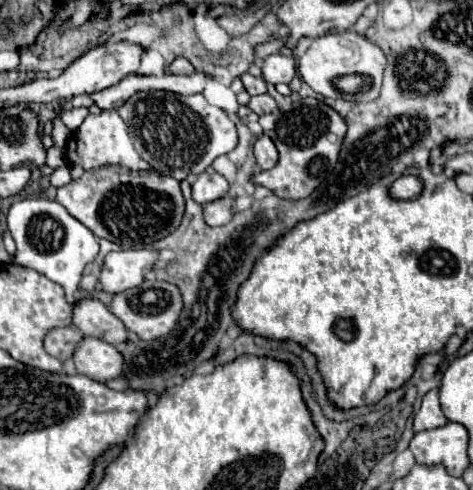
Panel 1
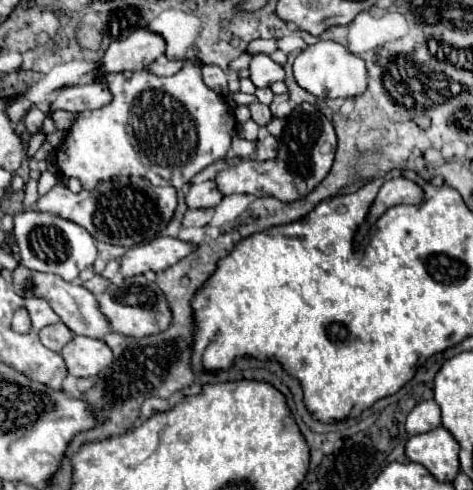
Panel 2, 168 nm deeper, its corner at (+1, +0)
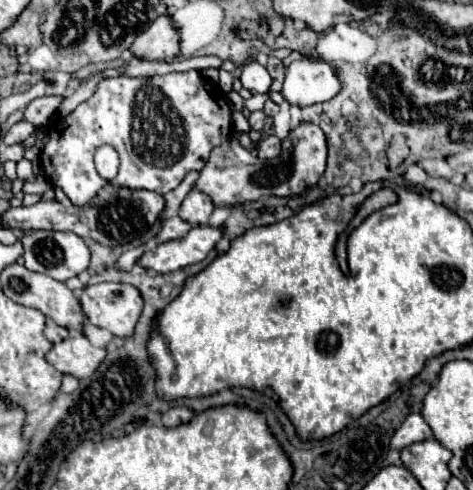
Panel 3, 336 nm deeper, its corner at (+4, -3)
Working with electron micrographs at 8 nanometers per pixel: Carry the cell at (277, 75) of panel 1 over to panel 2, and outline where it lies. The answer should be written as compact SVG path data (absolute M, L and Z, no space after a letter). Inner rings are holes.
M257 54L249 64L249 78L257 88L269 88L273 82L285 78L285 70L265 54Z

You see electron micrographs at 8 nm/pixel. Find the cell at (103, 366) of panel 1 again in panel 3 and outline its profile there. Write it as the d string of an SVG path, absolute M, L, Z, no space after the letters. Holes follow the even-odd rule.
M84 335L60 341L46 353L50 365L54 365L60 373L72 375L76 379L90 377L104 361L104 357L106 349L94 347Z

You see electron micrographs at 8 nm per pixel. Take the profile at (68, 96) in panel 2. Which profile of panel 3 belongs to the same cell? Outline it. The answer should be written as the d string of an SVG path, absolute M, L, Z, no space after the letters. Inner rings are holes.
M56 95L34 99L34 101L26 107L24 119L30 121L32 125L42 125L44 121L48 121L48 117L52 117L52 115L58 111L60 103L62 103L62 97L56 97Z

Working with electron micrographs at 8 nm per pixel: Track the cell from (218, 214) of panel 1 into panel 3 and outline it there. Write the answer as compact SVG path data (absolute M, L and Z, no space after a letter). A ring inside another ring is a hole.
M170 217L164 221L162 231L158 233L158 241L170 241L170 239L180 239L184 237L194 225L190 225L188 221L182 221L180 217Z

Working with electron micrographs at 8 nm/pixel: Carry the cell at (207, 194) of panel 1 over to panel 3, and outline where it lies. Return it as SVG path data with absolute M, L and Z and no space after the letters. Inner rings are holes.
M192 189L192 191L186 195L186 199L182 201L178 215L180 215L184 221L188 221L188 223L204 225L204 223L208 223L208 217L210 217L212 209L214 209L212 199L210 199L206 193L202 193L202 191L198 191L198 189Z

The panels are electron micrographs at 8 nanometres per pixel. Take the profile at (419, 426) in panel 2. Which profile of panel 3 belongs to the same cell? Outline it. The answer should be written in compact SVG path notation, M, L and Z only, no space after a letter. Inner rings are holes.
M412 413L412 415L406 417L402 427L394 433L390 447L392 449L404 449L412 443L426 441L426 439L432 439L432 437L434 437L434 433L432 433L430 425L424 421L424 417L420 413Z

